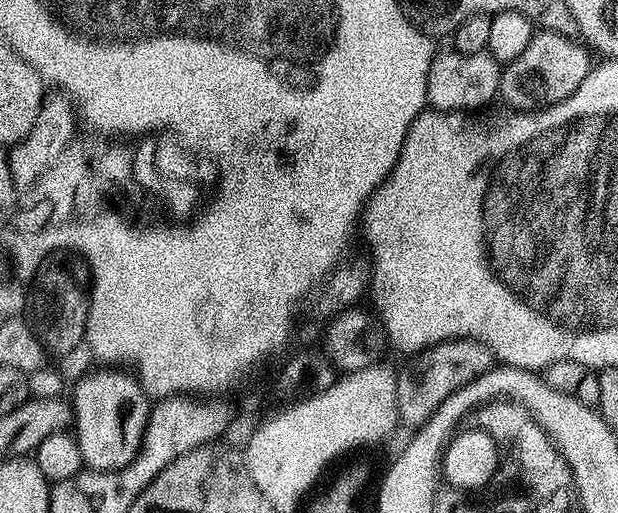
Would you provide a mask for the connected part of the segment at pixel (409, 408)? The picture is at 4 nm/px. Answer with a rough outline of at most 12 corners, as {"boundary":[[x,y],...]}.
{"boundary":[[442,340],[397,372],[404,425],[491,369],[476,340]]}

